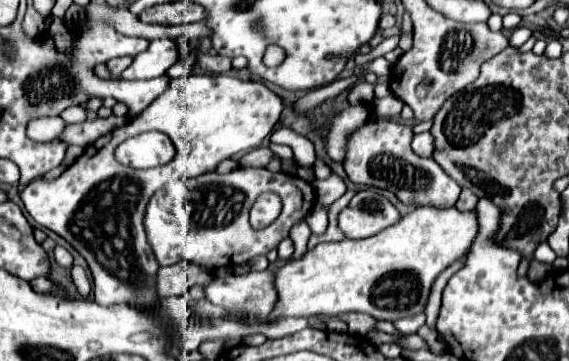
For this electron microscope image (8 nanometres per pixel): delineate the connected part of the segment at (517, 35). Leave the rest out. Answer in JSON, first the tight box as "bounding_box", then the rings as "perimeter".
{"bounding_box":[510,26,532,48],"perimeter":[[[520,26],[520,28],[516,28],[516,30],[512,32],[512,36],[510,36],[510,46],[518,46],[518,48],[520,48],[530,36],[532,36],[532,30],[526,28],[526,26]]]}

